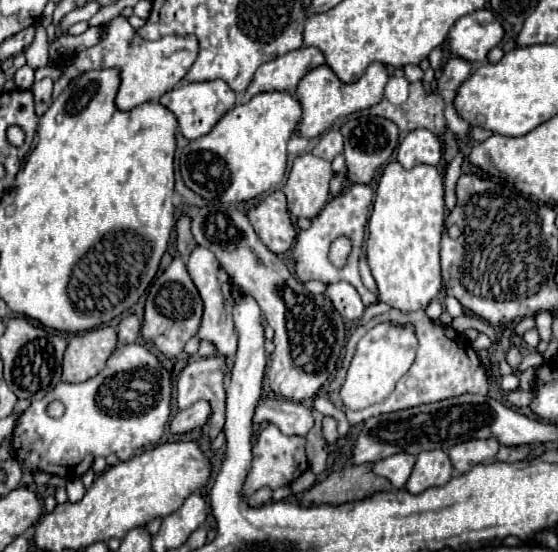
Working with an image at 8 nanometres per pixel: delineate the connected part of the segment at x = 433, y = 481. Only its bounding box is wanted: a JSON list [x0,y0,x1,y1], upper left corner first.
[405,450,453,494]

